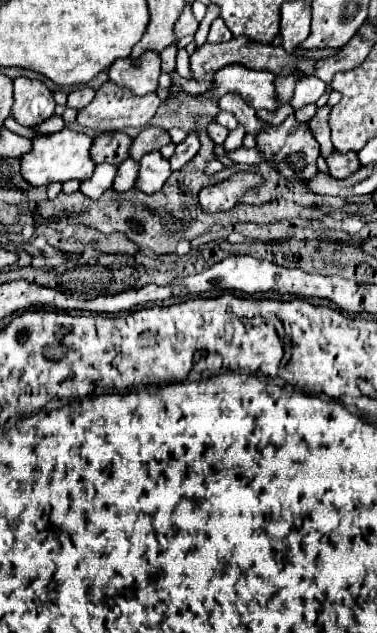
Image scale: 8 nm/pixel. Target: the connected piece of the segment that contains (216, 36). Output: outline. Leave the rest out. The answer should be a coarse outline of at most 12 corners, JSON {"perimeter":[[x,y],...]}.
{"perimeter":[[223,18],[211,24],[207,42],[233,38]]}

